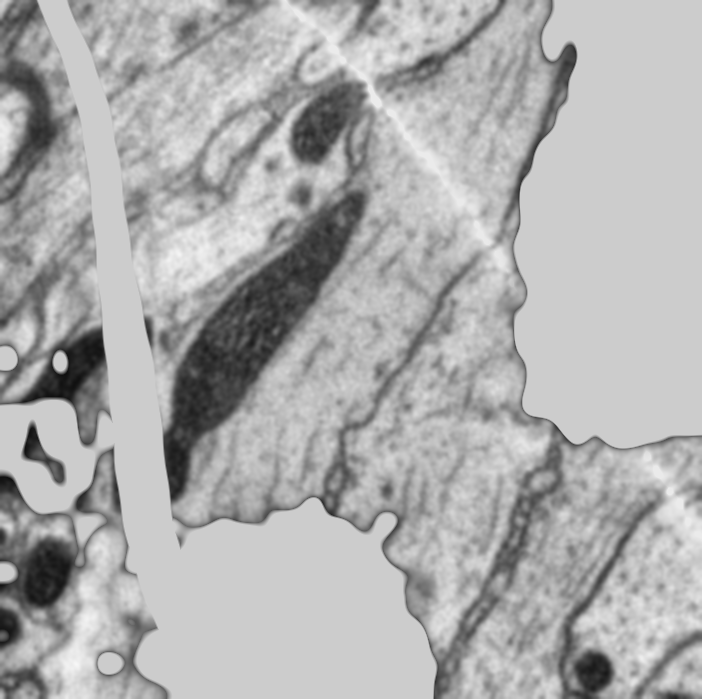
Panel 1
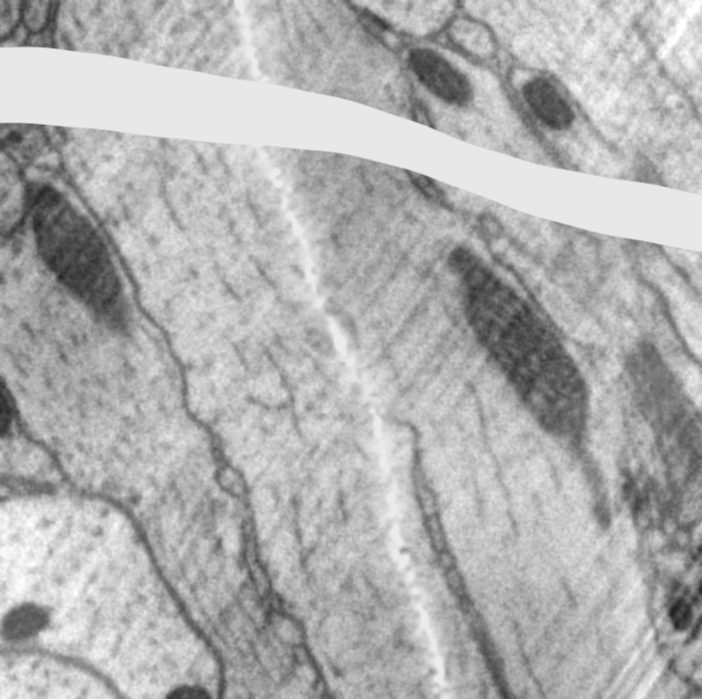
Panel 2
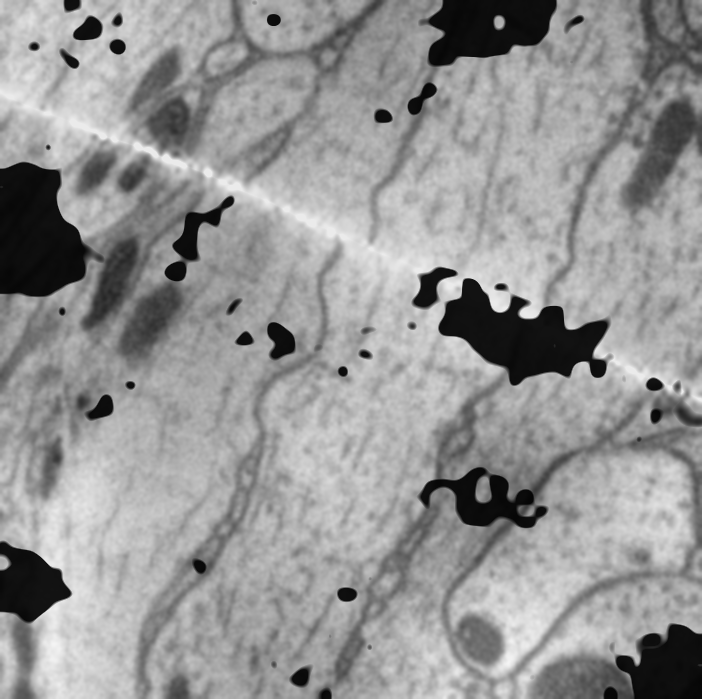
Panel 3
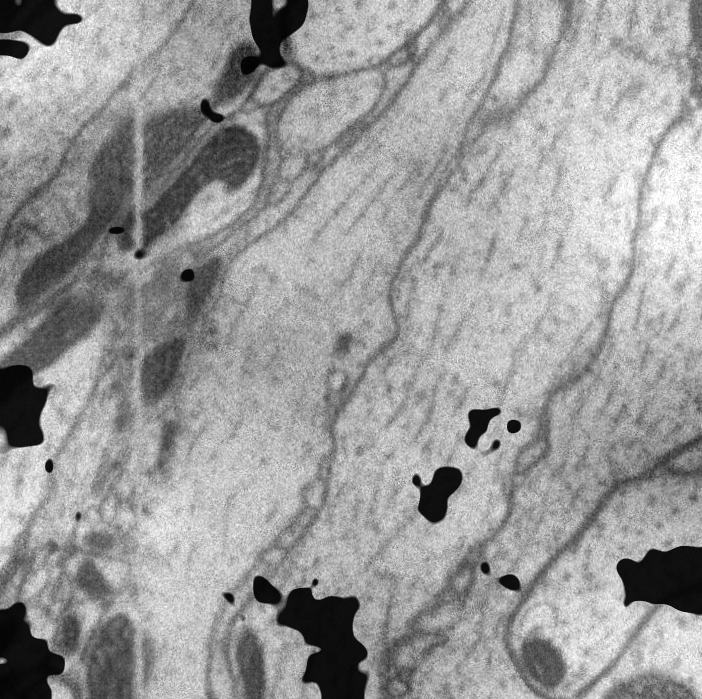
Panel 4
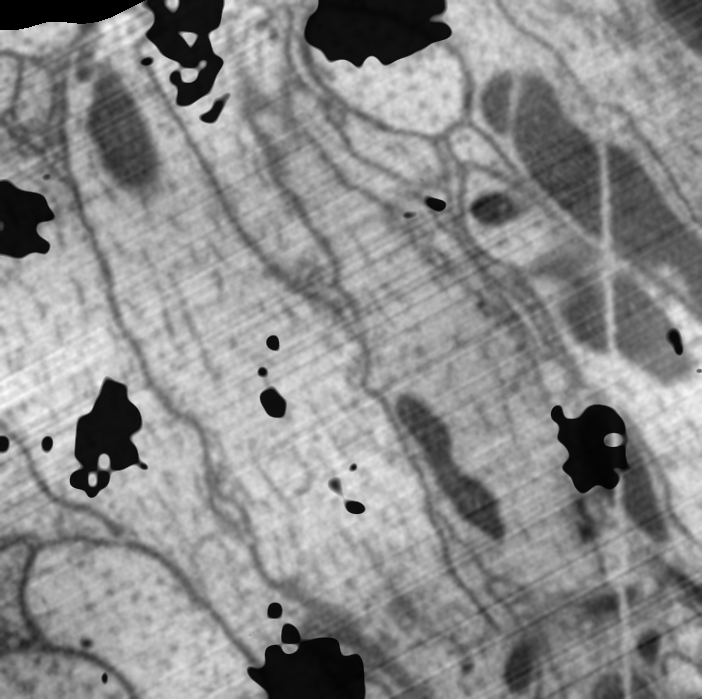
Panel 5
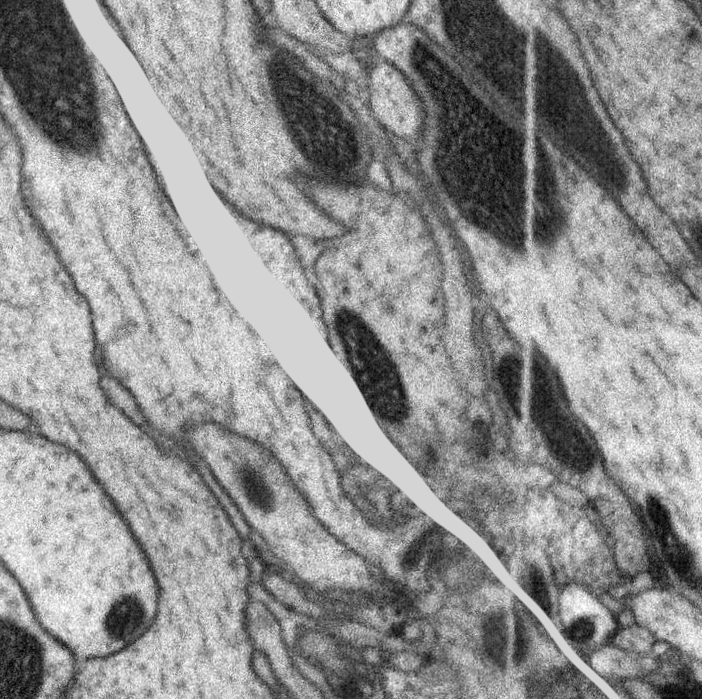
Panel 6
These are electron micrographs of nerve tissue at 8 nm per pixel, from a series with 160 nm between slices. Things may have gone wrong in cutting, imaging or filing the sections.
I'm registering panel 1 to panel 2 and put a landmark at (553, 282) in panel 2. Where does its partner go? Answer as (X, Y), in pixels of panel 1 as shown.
(222, 263)

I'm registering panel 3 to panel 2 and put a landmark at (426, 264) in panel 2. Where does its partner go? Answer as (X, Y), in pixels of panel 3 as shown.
(254, 234)

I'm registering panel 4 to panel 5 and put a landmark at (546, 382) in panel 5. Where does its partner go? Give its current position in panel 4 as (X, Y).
(205, 328)

